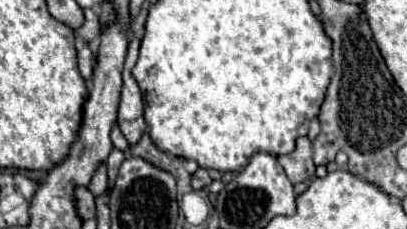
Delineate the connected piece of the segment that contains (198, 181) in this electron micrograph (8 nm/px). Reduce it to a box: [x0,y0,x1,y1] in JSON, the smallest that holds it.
[191,169,211,189]

